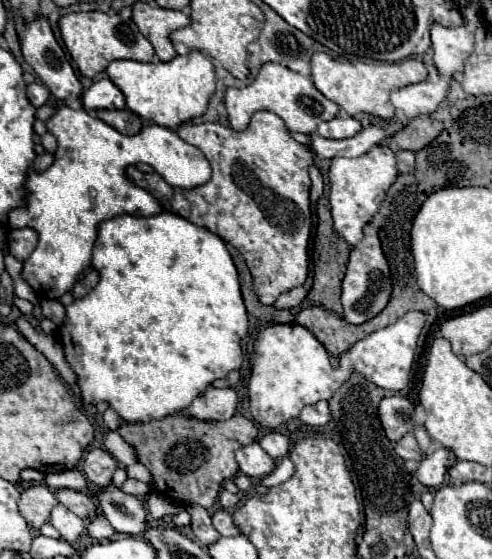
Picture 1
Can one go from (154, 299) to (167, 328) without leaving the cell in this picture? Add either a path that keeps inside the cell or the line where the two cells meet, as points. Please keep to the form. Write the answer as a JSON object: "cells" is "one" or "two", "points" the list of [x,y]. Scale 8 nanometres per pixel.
{"cells":"one","points":[[169,311]]}

